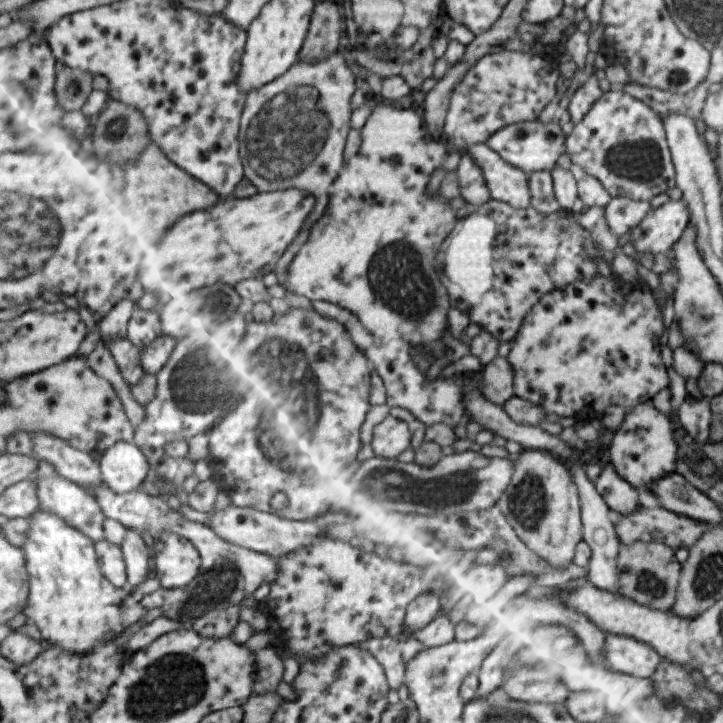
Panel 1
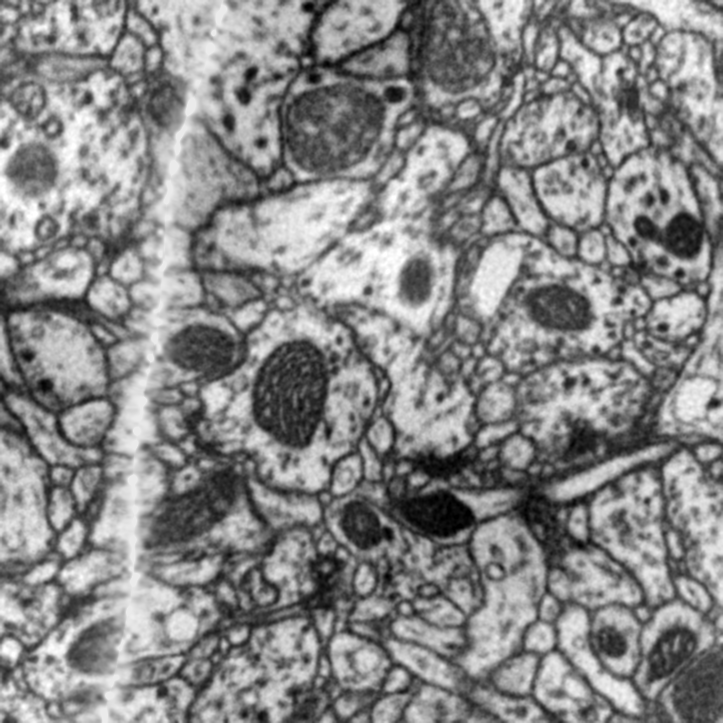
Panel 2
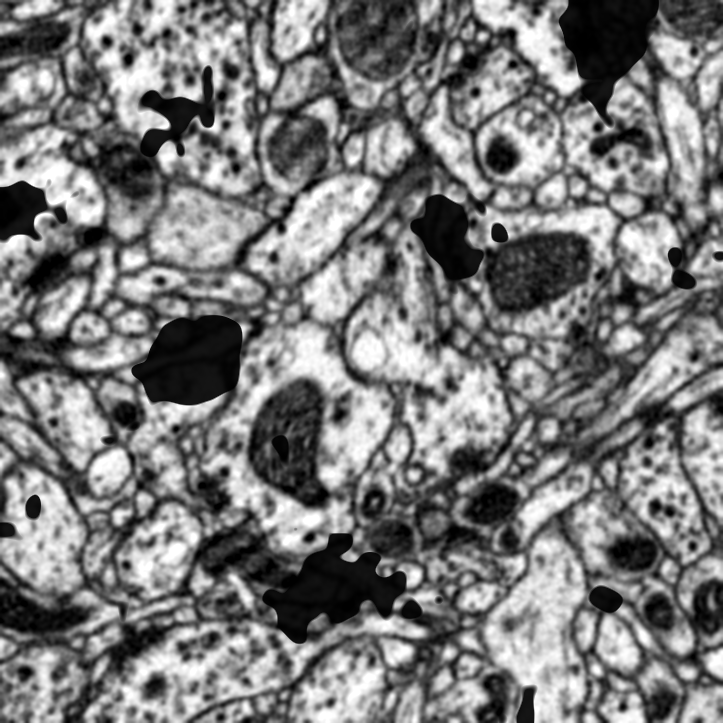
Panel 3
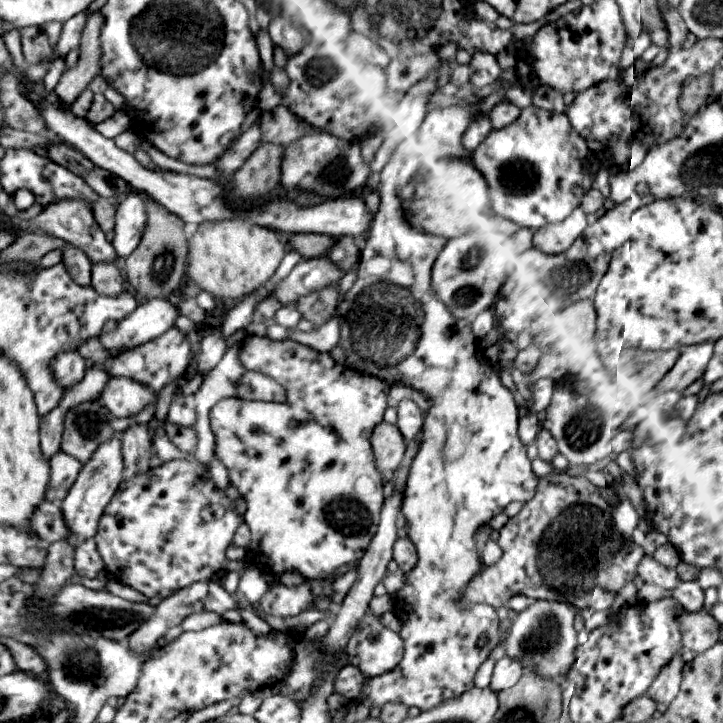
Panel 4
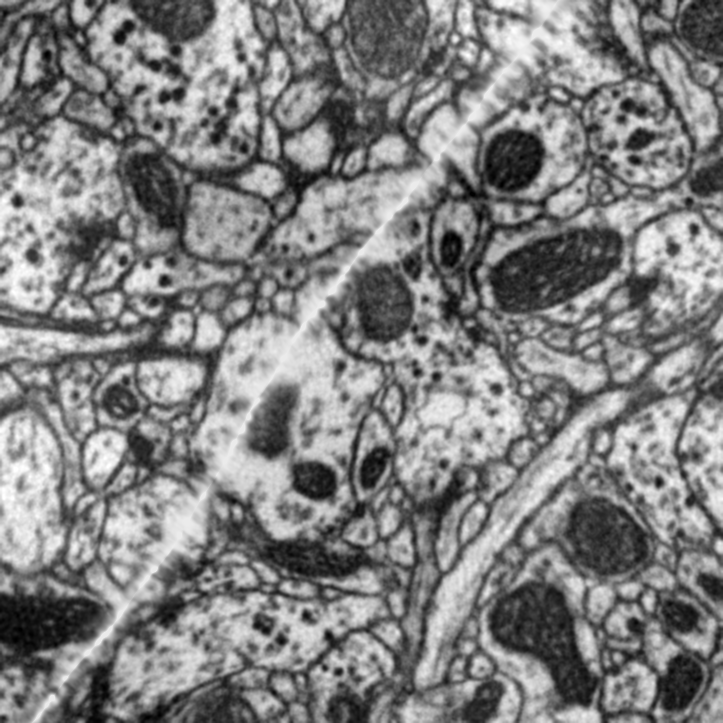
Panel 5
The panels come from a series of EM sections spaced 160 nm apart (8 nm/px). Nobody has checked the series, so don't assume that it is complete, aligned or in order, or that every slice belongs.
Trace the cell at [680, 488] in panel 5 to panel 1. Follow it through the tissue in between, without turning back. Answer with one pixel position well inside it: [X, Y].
[644, 449]

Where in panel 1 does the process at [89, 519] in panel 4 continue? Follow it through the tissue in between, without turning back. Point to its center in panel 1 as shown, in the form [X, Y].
[125, 468]

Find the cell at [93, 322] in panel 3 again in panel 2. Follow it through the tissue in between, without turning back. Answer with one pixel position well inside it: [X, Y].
[107, 297]

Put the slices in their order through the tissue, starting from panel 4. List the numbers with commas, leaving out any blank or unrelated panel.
4, 5, 3, 2, 1

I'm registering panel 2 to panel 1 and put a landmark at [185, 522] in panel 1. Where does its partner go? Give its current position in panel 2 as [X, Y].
[149, 469]

